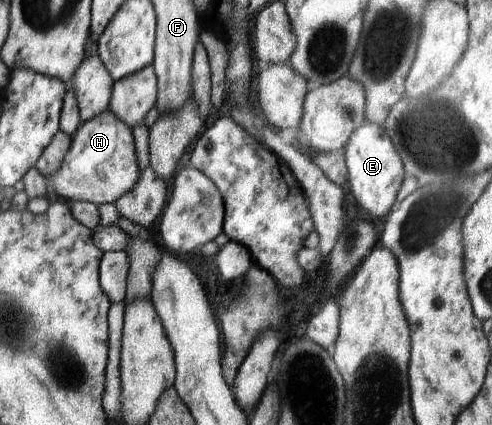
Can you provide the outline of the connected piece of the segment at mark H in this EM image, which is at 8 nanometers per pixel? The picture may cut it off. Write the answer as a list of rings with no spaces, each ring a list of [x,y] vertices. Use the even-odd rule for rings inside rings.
[[[103,111],[94,119],[83,121],[71,137],[71,147],[63,157],[59,171],[47,177],[47,185],[62,201],[68,204],[90,202],[95,205],[115,204],[123,195],[134,190],[139,180],[139,161],[133,147],[132,129],[113,112]]]

